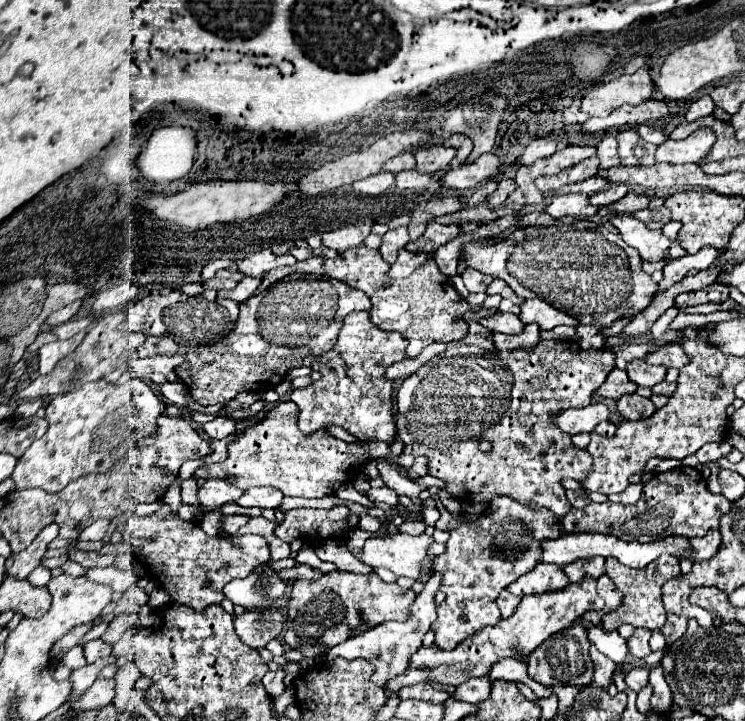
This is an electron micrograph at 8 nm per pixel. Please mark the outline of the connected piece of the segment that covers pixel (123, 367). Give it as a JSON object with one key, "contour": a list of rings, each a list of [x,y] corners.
{"contour":[[[120,310],[116,314],[110,314],[102,318],[96,326],[92,326],[82,340],[82,344],[66,358],[66,364],[58,364],[50,374],[38,376],[28,388],[18,392],[20,400],[28,398],[46,398],[46,396],[56,396],[62,392],[72,392],[76,386],[82,382],[92,382],[92,380],[106,380],[106,382],[118,382],[118,378],[128,370],[128,362],[136,356],[138,346],[144,342],[142,332],[122,332],[118,330],[118,324],[124,320],[126,312]]]}

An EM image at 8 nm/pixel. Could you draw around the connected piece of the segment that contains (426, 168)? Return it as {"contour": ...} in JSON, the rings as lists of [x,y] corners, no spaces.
{"contour":[[[422,146],[414,152],[416,158],[416,170],[418,172],[426,172],[426,174],[434,174],[434,172],[442,172],[446,168],[452,166],[454,162],[454,148],[446,148],[446,146]]]}

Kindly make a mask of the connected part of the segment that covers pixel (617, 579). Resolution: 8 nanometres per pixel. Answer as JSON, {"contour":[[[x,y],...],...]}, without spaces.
{"contour":[[[662,554],[656,562],[648,564],[646,568],[642,570],[634,570],[634,568],[626,568],[624,564],[618,564],[618,560],[612,560],[608,558],[606,560],[606,574],[614,580],[616,588],[624,592],[624,600],[622,604],[618,606],[616,612],[608,612],[604,618],[602,618],[602,628],[604,630],[616,630],[620,624],[632,624],[636,628],[648,628],[648,630],[656,630],[656,628],[662,628],[664,622],[666,622],[666,612],[664,612],[664,606],[662,606],[662,586],[680,576],[680,566],[678,566],[678,558],[674,556],[668,556],[668,554]]]}

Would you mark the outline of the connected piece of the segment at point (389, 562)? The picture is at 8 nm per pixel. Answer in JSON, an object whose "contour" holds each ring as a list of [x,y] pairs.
{"contour":[[[399,533],[386,538],[369,538],[364,544],[360,560],[374,568],[388,568],[396,576],[416,580],[420,574],[420,562],[426,558],[426,550],[432,542],[434,538],[425,533],[419,536]]]}

